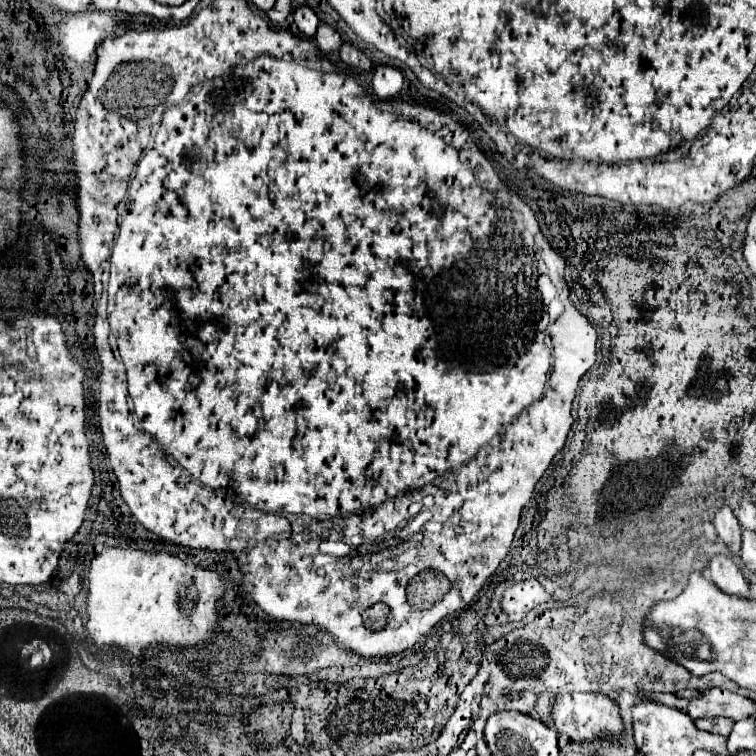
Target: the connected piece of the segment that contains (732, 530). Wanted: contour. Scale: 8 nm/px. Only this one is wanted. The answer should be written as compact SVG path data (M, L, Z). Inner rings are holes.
M723 504L717 510L717 514L713 518L713 524L715 524L715 530L717 530L719 538L729 546L729 550L733 554L739 554L741 552L741 526L739 526L733 510L727 504Z

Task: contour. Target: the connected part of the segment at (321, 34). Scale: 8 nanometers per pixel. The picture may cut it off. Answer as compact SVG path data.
M319 24L317 32L315 32L315 40L323 52L333 52L333 50L341 48L341 36L329 24Z

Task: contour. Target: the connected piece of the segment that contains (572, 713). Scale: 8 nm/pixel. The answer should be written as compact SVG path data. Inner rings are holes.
M571 692L571 694L559 694L555 696L555 702L551 706L551 720L559 732L565 732L571 740L587 740L595 738L599 734L621 734L621 718L619 718L619 708L617 704L607 698L605 694L581 694L581 692Z

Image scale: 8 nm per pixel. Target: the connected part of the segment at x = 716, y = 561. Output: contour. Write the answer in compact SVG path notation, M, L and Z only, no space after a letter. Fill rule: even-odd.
M715 554L709 560L709 578L715 586L723 588L723 592L727 594L735 594L735 596L743 596L749 598L749 584L743 578L741 570L737 568L737 564L723 554Z

